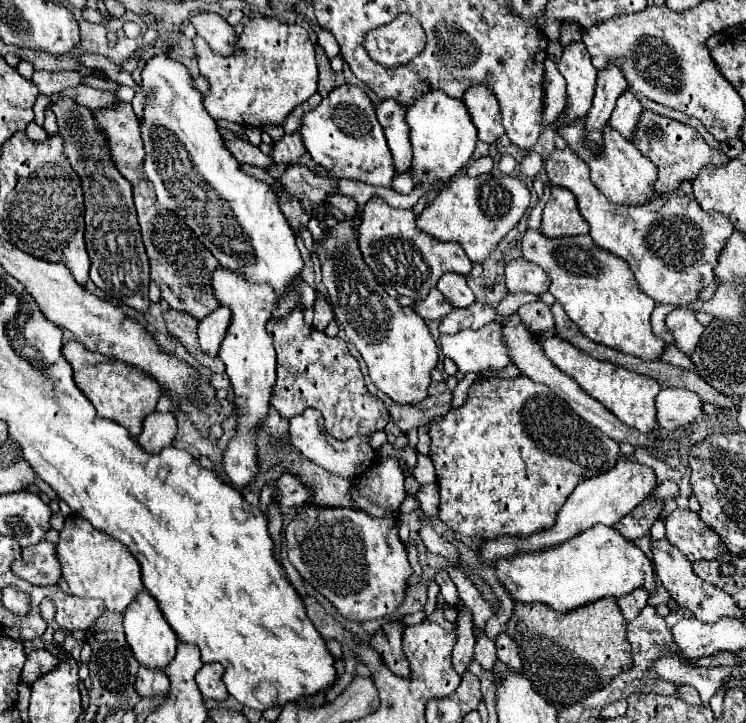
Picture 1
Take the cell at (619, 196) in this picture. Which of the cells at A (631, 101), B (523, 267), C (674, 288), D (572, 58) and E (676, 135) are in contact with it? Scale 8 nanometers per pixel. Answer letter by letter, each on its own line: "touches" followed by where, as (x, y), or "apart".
A: touches (620, 133)
B: apart
C: touches (599, 189)
D: touches (573, 122)
E: touches (652, 162)

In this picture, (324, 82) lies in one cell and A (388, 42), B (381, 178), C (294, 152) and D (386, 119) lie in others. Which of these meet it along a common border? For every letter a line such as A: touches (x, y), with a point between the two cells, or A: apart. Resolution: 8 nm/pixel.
A: apart
B: touches (333, 89)
C: apart
D: apart

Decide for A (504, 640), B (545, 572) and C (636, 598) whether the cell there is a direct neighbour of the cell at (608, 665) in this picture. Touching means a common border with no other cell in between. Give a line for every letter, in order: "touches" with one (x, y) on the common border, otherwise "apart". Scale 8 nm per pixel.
A: touches (517, 649)
B: touches (568, 611)
C: touches (620, 611)

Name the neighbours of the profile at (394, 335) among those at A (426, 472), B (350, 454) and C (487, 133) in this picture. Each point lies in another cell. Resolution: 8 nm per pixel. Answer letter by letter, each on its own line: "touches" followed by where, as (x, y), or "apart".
A: apart
B: apart
C: apart

